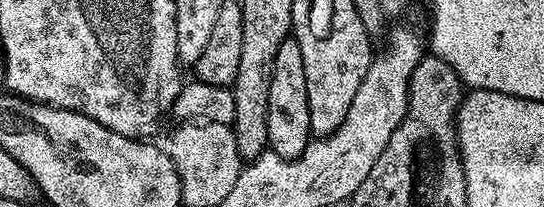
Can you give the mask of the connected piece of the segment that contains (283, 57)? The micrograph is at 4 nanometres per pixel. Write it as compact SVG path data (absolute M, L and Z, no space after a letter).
M294 36L287 37L273 59L273 79L269 81L269 135L270 152L293 160L302 155L313 140L309 127L309 91L305 91L305 63L301 63L301 47Z

